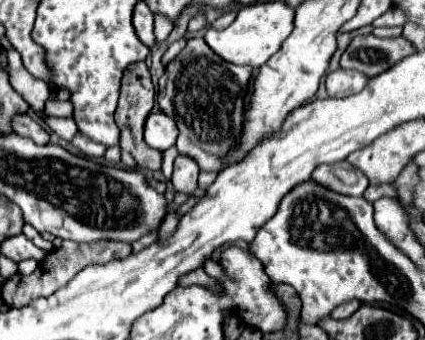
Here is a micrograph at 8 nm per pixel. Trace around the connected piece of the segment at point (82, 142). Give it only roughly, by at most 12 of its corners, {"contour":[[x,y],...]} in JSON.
{"contour":[[74,136],[74,144],[82,154],[100,158],[106,152],[104,144],[82,136]]}

